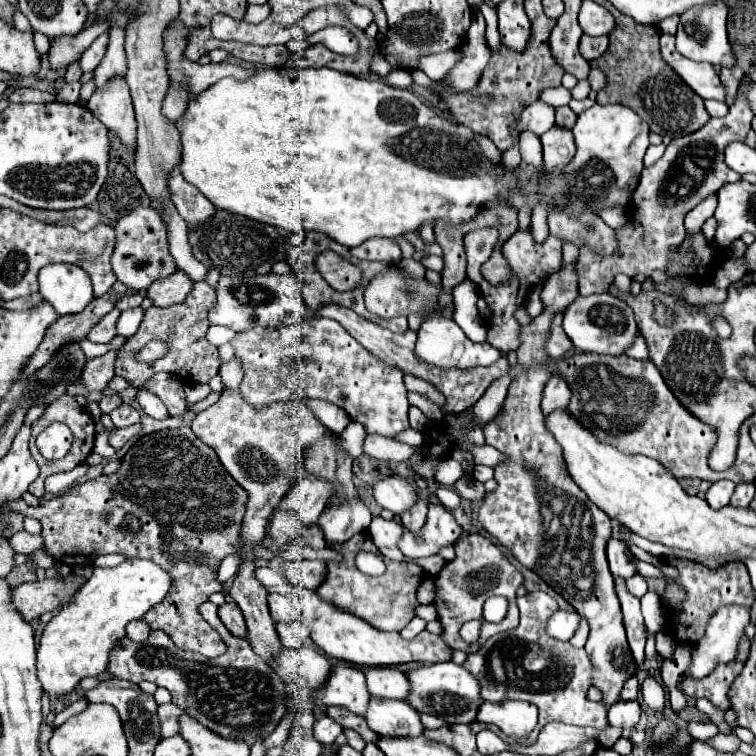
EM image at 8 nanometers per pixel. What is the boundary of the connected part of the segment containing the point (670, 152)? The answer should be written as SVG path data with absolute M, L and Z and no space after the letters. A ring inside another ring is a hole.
M744 75L740 79L736 99L726 117L710 119L700 131L670 141L664 151L664 157L660 157L652 167L642 171L640 183L632 193L630 201L630 221L624 227L616 229L616 237L620 241L618 251L612 257L600 257L586 247L580 249L580 261L576 265L578 295L604 293L618 273L626 273L628 277L642 273L650 277L652 271L666 271L670 249L674 249L686 237L686 213L710 193L716 193L724 183L742 179L742 175L728 169L728 165L724 163L724 149L732 141L744 141L750 131L750 121L754 113L746 97L742 95L742 87L748 83L752 83L752 79Z

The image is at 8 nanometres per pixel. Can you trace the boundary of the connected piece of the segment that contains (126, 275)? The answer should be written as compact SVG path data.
M138 207L126 217L120 217L116 223L116 247L112 255L112 267L126 287L146 291L148 285L156 279L164 279L176 271L176 263L168 251L168 235L166 235L166 223L160 217L160 213L152 207Z

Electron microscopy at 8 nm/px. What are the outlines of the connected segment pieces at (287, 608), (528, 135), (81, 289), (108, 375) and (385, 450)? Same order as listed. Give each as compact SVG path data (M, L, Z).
M280 593L268 595L268 607L270 607L272 619L276 623L300 619L300 611L296 607L292 607L292 603L290 603L290 599L286 595L280 595Z
M524 131L520 135L520 153L522 159L526 163L532 163L536 167L542 165L542 145L540 145L540 137L534 135L532 131Z
M52 263L38 273L40 295L58 315L80 313L92 299L92 281L84 269L66 263Z
M110 349L106 355L102 357L94 357L88 359L84 373L80 377L82 385L88 391L104 391L110 383L110 379L114 377L114 361L116 361L116 349Z
M370 435L368 441L364 443L366 453L370 453L372 459L378 461L388 461L388 463L396 463L396 461L408 461L416 449L398 441L392 441L388 437L378 437L378 435Z

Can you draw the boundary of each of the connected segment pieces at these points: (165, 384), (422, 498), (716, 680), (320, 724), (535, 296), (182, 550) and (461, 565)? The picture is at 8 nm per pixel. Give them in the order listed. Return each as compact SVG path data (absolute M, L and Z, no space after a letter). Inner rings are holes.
M156 373L142 387L148 389L150 393L154 393L156 397L160 397L164 401L164 405L168 407L168 413L172 417L186 413L188 403L186 403L186 397L184 397L184 385L176 375Z
M418 495L416 507L412 507L408 513L402 513L402 517L400 517L400 519L402 519L402 525L404 525L408 531L420 533L420 529L424 527L424 523L426 523L426 511L428 511L426 503L428 503L426 495Z
M732 661L726 665L716 665L716 669L702 679L684 679L682 681L682 693L690 697L706 697L712 701L718 709L726 711L728 709L728 689L734 683L734 679L740 675L744 663Z
M322 717L314 723L314 737L322 745L332 745L340 733L342 733L342 727L336 721L332 721L330 717Z
M534 287L534 289L528 293L526 311L528 311L528 315L530 315L532 319L538 317L538 313L544 311L544 305L542 305L542 301L540 301L540 287Z
M190 427L156 431L140 437L124 455L122 467L114 475L102 475L88 483L78 483L64 495L58 495L38 507L32 507L30 517L42 523L44 549L56 563L64 565L90 565L92 559L104 553L122 553L124 557L142 557L158 563L172 573L174 585L166 599L152 607L144 621L152 629L164 631L178 649L196 651L204 657L218 657L226 651L220 635L202 619L198 607L216 591L222 591L222 583L216 579L218 567L224 557L236 553L242 547L240 525L244 519L248 493L226 473L216 453L202 443Z
M474 533L474 535L464 535L460 543L456 543L456 557L452 563L448 561L442 569L442 573L436 575L434 579L436 585L436 609L438 609L438 621L442 625L442 639L452 647L452 649L462 649L466 653L476 653L488 637L514 629L518 625L518 607L516 607L516 589L522 585L522 575L518 569L508 563L506 555L486 537ZM490 595L504 595L508 597L508 613L500 623L482 623L482 633L478 643L468 645L460 639L458 631L466 621L472 619L482 619L482 605Z

